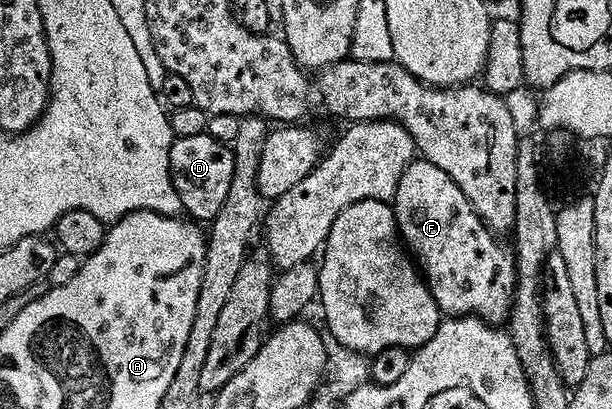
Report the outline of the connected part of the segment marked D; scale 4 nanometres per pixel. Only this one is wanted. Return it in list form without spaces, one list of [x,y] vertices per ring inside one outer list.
[[[208,133],[187,139],[179,138],[170,151],[170,176],[176,193],[180,193],[183,212],[194,221],[212,221],[220,213],[224,201],[228,201],[228,193],[232,189],[234,152]]]

